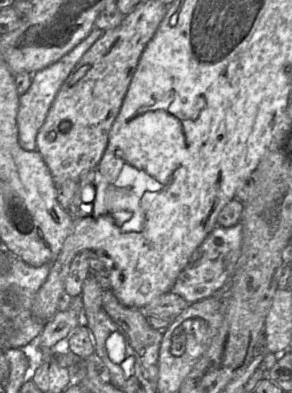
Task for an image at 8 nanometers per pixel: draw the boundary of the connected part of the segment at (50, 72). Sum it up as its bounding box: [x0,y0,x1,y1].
[17,27,104,150]

